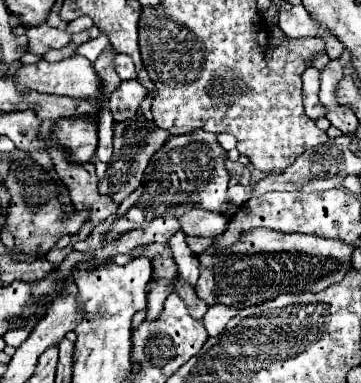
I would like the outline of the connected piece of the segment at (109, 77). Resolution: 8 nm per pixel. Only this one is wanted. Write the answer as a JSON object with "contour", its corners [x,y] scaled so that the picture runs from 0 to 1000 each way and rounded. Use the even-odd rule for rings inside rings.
{"contour":[[[294,123],[294,128],[271,144],[271,154],[260,159],[260,180],[266,180],[266,191],[277,196],[277,206],[283,206],[283,217],[288,217],[288,248],[277,253],[271,274],[283,274],[283,264],[294,264],[294,258],[310,248],[310,238],[327,227],[327,217],[338,211],[338,206],[321,196],[321,180],[316,180],[316,149],[321,149],[321,133],[310,133],[310,123]]]}

